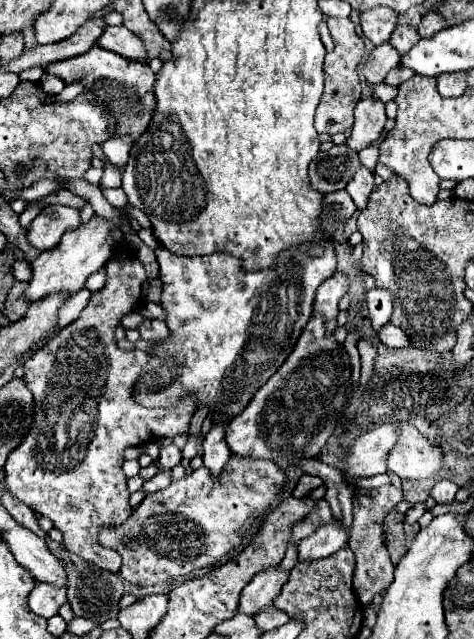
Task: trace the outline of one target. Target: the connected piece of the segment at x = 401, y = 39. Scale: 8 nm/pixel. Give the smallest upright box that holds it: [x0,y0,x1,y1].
[390,26,420,54]

